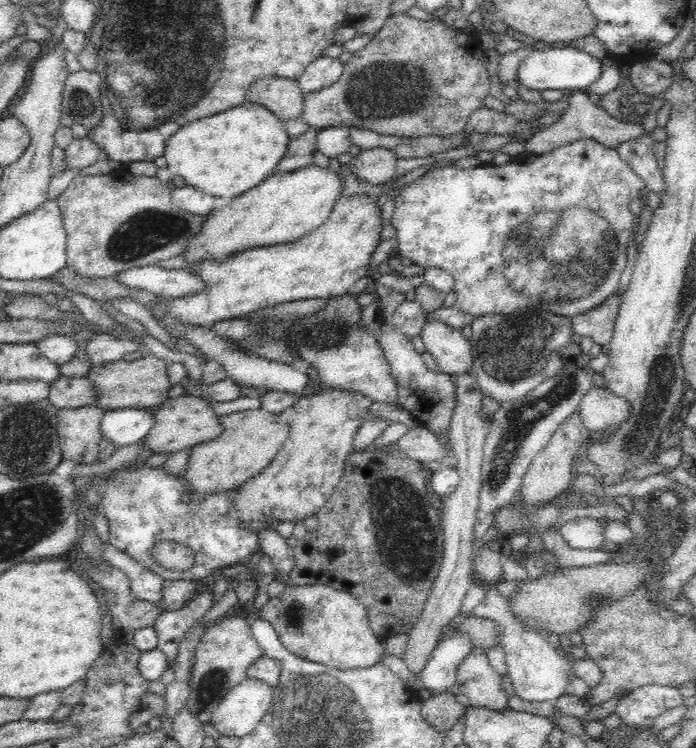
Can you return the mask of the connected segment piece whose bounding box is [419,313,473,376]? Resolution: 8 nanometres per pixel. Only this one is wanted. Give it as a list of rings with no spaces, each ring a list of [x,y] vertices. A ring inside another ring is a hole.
[[[427,313],[419,336],[426,350],[436,359],[440,371],[450,376],[471,374],[472,351],[461,330],[441,324]]]

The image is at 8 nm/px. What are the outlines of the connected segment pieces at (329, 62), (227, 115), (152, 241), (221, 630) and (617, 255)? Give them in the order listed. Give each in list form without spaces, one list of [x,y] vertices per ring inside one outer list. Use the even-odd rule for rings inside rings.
[[[322,56],[313,60],[297,78],[303,94],[316,92],[334,84],[343,73],[344,65],[340,57]]]
[[[250,100],[244,104],[190,122],[168,137],[163,155],[172,174],[184,178],[186,184],[212,196],[236,198],[258,186],[287,151],[290,142],[285,122],[267,108]]]
[[[130,171],[114,172],[114,176],[109,173],[76,175],[55,202],[60,207],[66,229],[66,267],[86,278],[114,277],[129,268],[156,265],[159,261],[182,255],[207,220],[206,216],[181,212],[174,207],[166,183],[150,176],[135,176]]]
[[[220,618],[210,624],[195,644],[195,661],[189,680],[191,689],[186,706],[202,723],[209,723],[212,711],[224,696],[247,678],[248,668],[263,656],[263,650],[251,631],[250,619]]]
[[[580,139],[570,144],[564,144],[544,154],[522,153],[512,157],[504,166],[480,164],[469,169],[458,169],[454,166],[429,169],[426,174],[408,184],[396,196],[396,208],[390,224],[396,229],[398,241],[398,256],[412,261],[414,265],[424,269],[438,267],[454,276],[454,288],[457,299],[454,307],[462,312],[476,316],[490,314],[510,315],[516,309],[530,306],[536,311],[552,312],[571,319],[576,314],[584,314],[598,306],[610,293],[618,288],[621,272],[627,264],[628,243],[635,226],[634,216],[629,204],[633,199],[640,199],[646,183],[622,160],[616,149],[606,148],[594,139]]]

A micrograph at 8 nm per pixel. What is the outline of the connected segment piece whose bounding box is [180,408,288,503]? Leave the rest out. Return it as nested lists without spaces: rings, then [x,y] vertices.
[[[262,408],[220,415],[218,421],[222,423],[220,436],[191,447],[188,465],[180,473],[182,485],[184,485],[184,494],[180,497],[188,503],[192,501],[199,503],[206,495],[242,486],[249,478],[262,472],[272,463],[278,451],[283,447],[286,436],[288,436],[288,424],[278,419],[278,413],[274,414]]]

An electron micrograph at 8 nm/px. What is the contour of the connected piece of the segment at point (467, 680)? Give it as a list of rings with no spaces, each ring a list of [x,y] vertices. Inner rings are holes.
[[[473,650],[464,661],[460,661],[457,685],[474,708],[498,712],[509,709],[508,696],[501,686],[501,675],[489,664],[484,652]]]

